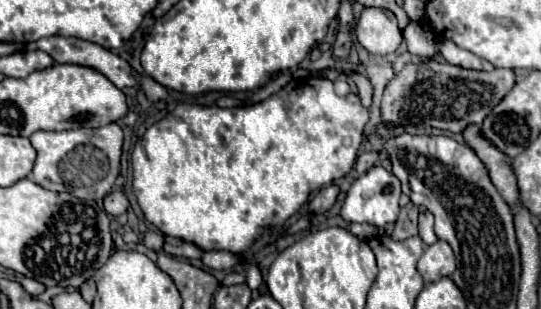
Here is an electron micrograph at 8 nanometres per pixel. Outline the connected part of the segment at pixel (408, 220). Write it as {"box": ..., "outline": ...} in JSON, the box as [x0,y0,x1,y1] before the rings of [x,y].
{"box":[392,201,418,239],"outline":[[[410,201],[406,207],[402,207],[400,217],[396,221],[396,229],[392,233],[392,239],[408,239],[412,235],[418,235],[418,207]]]}

